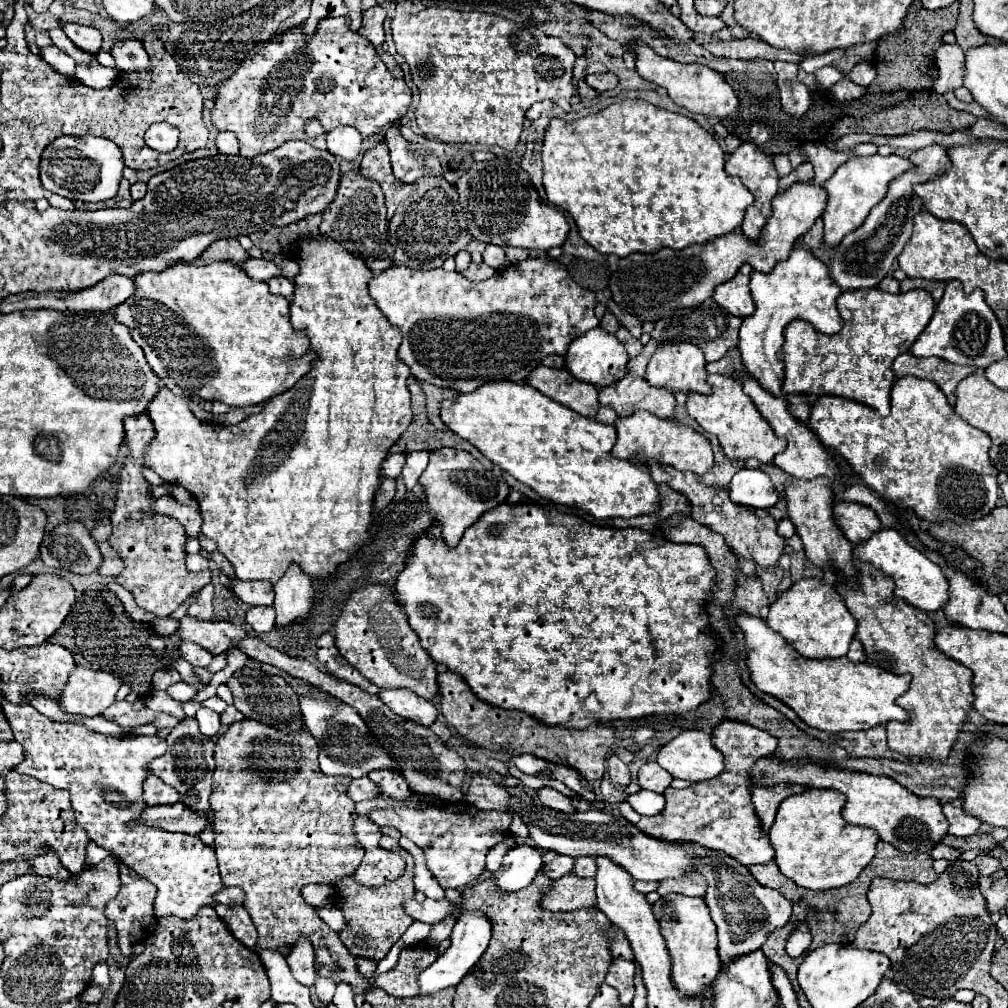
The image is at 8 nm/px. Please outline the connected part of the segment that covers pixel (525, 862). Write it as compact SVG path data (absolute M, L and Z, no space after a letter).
M524 844L506 852L502 866L492 874L492 878L498 890L510 894L528 886L540 868L542 868L542 854L536 848Z

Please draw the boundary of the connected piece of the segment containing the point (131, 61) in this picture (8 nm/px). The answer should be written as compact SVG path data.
M122 40L116 42L110 48L110 54L114 56L118 70L146 70L150 66L150 58L146 50L142 48L140 40Z

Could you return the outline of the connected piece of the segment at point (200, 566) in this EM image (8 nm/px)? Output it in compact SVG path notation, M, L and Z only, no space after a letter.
M194 554L186 558L186 566L192 572L202 572L202 570L208 570L208 560L202 554Z

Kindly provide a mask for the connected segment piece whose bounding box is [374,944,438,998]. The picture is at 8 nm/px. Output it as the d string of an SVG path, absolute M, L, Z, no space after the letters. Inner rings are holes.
M416 944L410 948L404 948L400 952L400 960L398 964L380 974L374 984L380 986L384 992L392 994L392 996L416 996L418 994L418 976L424 968L428 968L434 960L438 958L438 950L426 944Z

